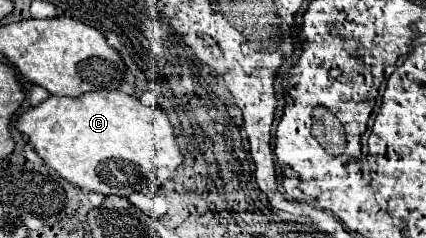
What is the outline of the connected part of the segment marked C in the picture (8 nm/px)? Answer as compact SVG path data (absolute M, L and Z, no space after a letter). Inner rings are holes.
M120 90L88 92L86 96L80 96L80 98L50 96L40 106L24 112L24 116L20 116L16 126L30 138L40 158L50 168L54 168L62 178L80 186L82 190L100 192L106 196L114 194L114 196L126 198L132 192L144 190L144 186L148 186L150 190L156 190L184 162L184 156L180 152L180 146L168 116L158 106L146 108L136 96L124 94Z

